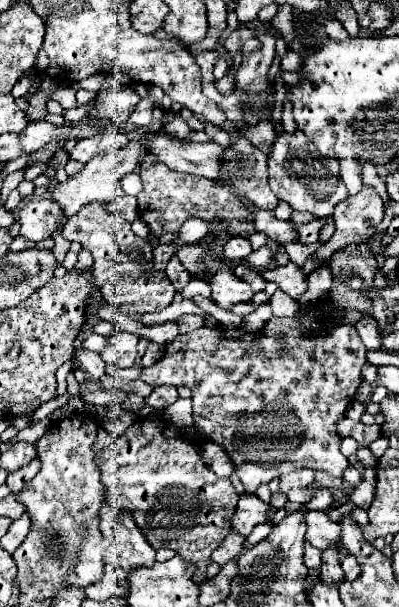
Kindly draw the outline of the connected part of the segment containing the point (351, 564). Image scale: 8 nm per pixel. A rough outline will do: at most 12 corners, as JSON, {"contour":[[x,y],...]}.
{"contour":[[349,554],[341,560],[345,580],[361,574],[359,562]]}

